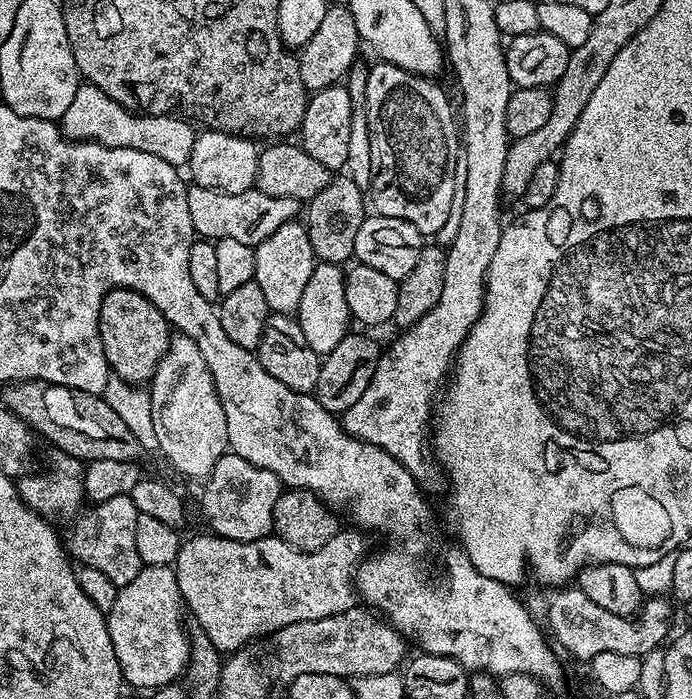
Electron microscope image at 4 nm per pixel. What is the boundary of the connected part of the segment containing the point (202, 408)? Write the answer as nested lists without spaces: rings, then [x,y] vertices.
[[[176,334],[168,341],[168,352],[162,354],[150,381],[154,438],[156,448],[178,471],[197,482],[212,473],[218,458],[229,451],[226,414],[210,378],[206,358],[198,354],[198,346],[190,338]]]

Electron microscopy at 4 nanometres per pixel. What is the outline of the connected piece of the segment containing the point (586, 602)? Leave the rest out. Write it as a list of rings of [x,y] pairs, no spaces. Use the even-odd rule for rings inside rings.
[[[560,586],[553,592],[556,593],[548,600],[547,631],[550,636],[552,631],[551,639],[561,649],[564,647],[576,660],[591,662],[598,654],[607,652],[642,657],[648,651],[660,648],[669,639],[674,604],[663,595],[645,599],[635,616],[619,616],[610,614],[610,610],[597,606],[595,602],[590,602],[590,598],[586,598],[586,594],[582,594],[582,590],[575,586]]]

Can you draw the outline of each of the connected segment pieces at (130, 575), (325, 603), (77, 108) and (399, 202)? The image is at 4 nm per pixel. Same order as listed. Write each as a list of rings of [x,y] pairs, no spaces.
[[[131,495],[115,496],[101,504],[92,504],[89,512],[84,512],[72,524],[72,533],[66,536],[66,548],[83,566],[94,566],[94,570],[106,574],[116,589],[125,588],[141,570],[138,546],[134,543],[137,510]]]
[[[341,530],[326,546],[313,552],[300,552],[291,548],[285,540],[275,534],[254,542],[238,542],[215,534],[185,539],[176,555],[176,577],[180,587],[181,601],[190,611],[191,619],[206,630],[210,642],[214,642],[221,654],[241,651],[255,636],[275,634],[280,628],[294,622],[306,622],[318,618],[330,618],[357,607],[358,597],[354,587],[354,573],[357,564],[364,559],[365,537],[359,531]]]
[[[84,82],[74,94],[74,102],[70,102],[70,110],[66,110],[62,121],[62,131],[70,140],[94,140],[107,148],[129,148],[142,150],[146,154],[154,154],[154,158],[162,158],[162,162],[177,166],[187,165],[190,150],[194,150],[197,129],[192,129],[176,114],[141,114],[131,108],[123,108],[114,98],[110,98],[98,86]]]
[[[376,62],[368,68],[366,82],[366,110],[370,126],[370,170],[372,187],[370,204],[377,213],[390,218],[402,218],[410,222],[421,236],[431,238],[449,224],[454,216],[454,205],[458,200],[458,153],[462,140],[458,135],[458,120],[454,115],[454,104],[436,85],[435,79],[415,76],[393,64]]]

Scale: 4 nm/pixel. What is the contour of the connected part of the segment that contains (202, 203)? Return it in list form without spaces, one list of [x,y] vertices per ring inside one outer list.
[[[197,184],[188,188],[186,206],[190,206],[192,231],[197,237],[213,242],[222,238],[235,238],[237,242],[246,242],[253,246],[270,238],[270,234],[274,234],[278,226],[282,226],[287,220],[297,219],[298,216],[298,201],[294,198],[274,198],[255,190],[242,194],[226,194]]]

